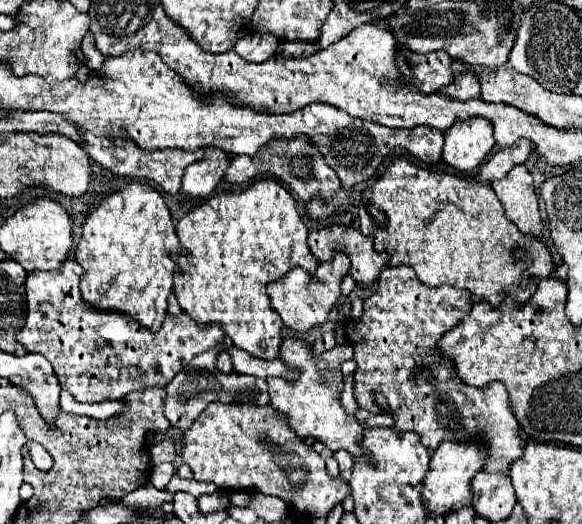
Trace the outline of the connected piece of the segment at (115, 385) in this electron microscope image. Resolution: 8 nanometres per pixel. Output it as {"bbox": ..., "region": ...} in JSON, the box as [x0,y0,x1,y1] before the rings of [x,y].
{"bbox":[16,260,224,402],"region":[[[74,260],[64,262],[60,270],[54,272],[32,272],[26,280],[26,298],[28,298],[28,316],[26,324],[16,334],[16,340],[26,348],[26,352],[42,354],[54,370],[60,386],[66,388],[76,402],[102,402],[102,400],[122,400],[126,394],[134,390],[144,390],[150,386],[166,386],[188,362],[204,350],[216,346],[216,342],[224,336],[220,334],[220,326],[208,326],[208,330],[196,330],[192,318],[188,314],[166,316],[164,326],[156,334],[148,334],[142,326],[136,326],[132,318],[124,318],[124,314],[98,314],[90,306],[84,306],[78,290],[80,280],[80,264]]]}

